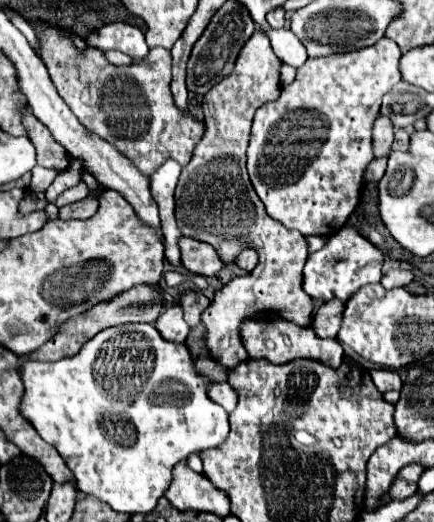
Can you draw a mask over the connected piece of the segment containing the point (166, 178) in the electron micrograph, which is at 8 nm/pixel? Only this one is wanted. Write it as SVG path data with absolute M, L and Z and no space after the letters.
M167 159L150 177L150 189L153 199L159 205L161 231L165 239L165 257L173 267L181 267L181 251L179 237L183 237L181 229L175 221L175 185L181 173L181 165L173 159Z

